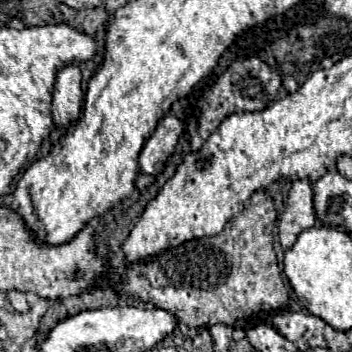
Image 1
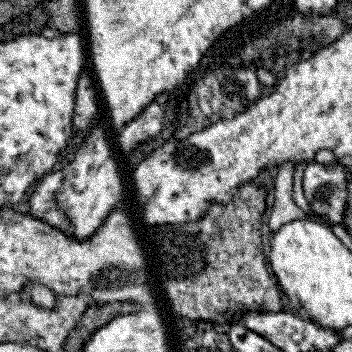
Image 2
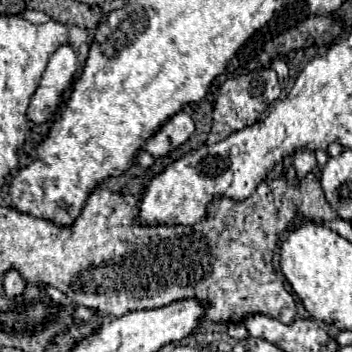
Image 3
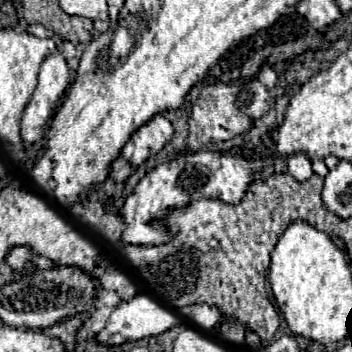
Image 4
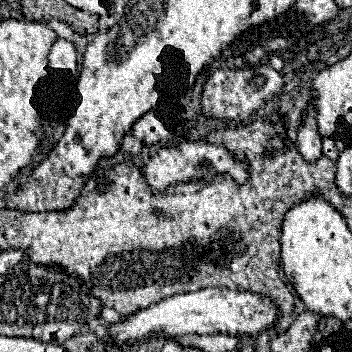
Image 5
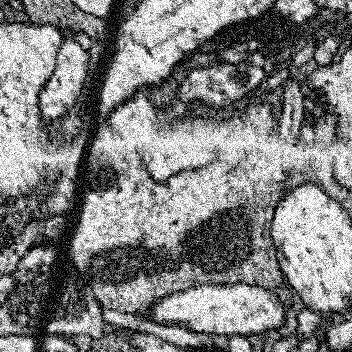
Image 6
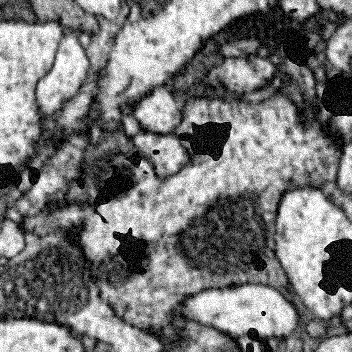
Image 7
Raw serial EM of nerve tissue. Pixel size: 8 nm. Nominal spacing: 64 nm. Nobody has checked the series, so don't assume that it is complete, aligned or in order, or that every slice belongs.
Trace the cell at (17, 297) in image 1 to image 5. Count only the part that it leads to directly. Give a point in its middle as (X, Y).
(5, 261)

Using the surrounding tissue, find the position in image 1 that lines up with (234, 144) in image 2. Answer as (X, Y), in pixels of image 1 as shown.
(247, 143)

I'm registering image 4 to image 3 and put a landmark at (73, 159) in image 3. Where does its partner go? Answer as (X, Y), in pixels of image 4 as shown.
(61, 177)

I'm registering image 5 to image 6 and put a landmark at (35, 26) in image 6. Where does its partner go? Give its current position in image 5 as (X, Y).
(29, 22)

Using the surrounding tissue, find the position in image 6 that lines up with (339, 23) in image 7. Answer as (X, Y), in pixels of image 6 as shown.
(331, 23)

